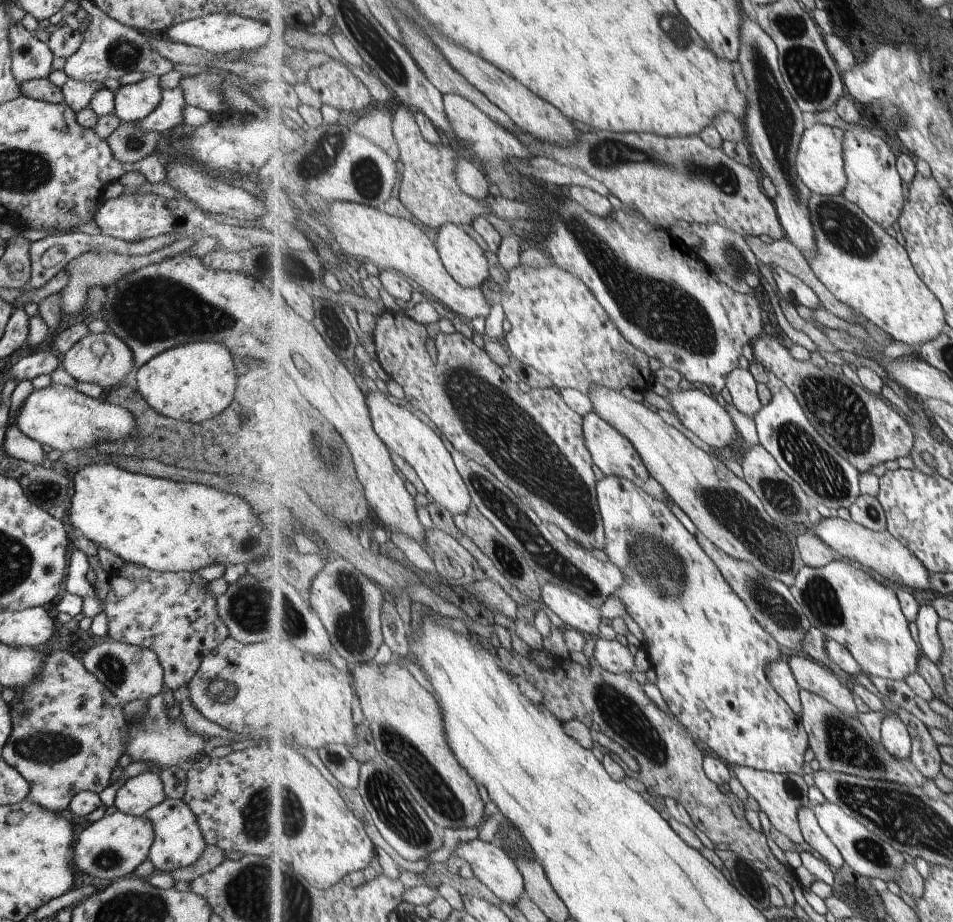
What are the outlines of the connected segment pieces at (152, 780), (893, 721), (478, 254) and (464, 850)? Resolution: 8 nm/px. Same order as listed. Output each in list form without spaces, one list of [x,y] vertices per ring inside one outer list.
[[[153,772],[129,778],[118,788],[114,797],[115,810],[140,817],[165,798],[160,776]]]
[[[893,713],[887,715],[883,719],[883,744],[886,744],[886,749],[899,760],[905,760],[911,756],[911,734],[907,724]]]
[[[454,224],[443,225],[437,230],[436,244],[446,269],[467,288],[481,287],[490,279],[491,266],[487,262],[485,250]]]
[[[473,839],[456,845],[451,856],[468,862],[480,882],[507,905],[514,905],[519,896],[526,896],[518,864],[497,844]]]

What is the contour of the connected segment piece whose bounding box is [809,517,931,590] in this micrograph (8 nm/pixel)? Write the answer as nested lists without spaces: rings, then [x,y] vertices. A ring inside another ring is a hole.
[[[839,517],[822,518],[818,526],[809,527],[809,529],[830,544],[831,548],[834,548],[843,558],[859,562],[887,580],[892,580],[909,589],[930,590],[931,588],[931,574],[926,564],[916,554],[913,554],[913,550],[909,551],[906,544],[894,538],[888,531],[877,532],[853,519],[847,521]]]

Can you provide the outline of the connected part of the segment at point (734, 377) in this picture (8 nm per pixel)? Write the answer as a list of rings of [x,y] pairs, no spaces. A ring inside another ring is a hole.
[[[736,369],[728,377],[726,388],[733,398],[734,406],[744,415],[755,418],[755,414],[764,407],[758,393],[758,383],[748,369]]]

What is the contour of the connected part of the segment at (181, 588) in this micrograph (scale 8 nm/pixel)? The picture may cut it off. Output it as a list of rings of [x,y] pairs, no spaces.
[[[122,562],[122,566],[107,576],[106,639],[148,648],[163,669],[166,688],[174,691],[186,686],[201,659],[228,637],[227,628],[216,615],[215,597],[210,590],[205,593],[209,582],[195,573],[162,573]]]

